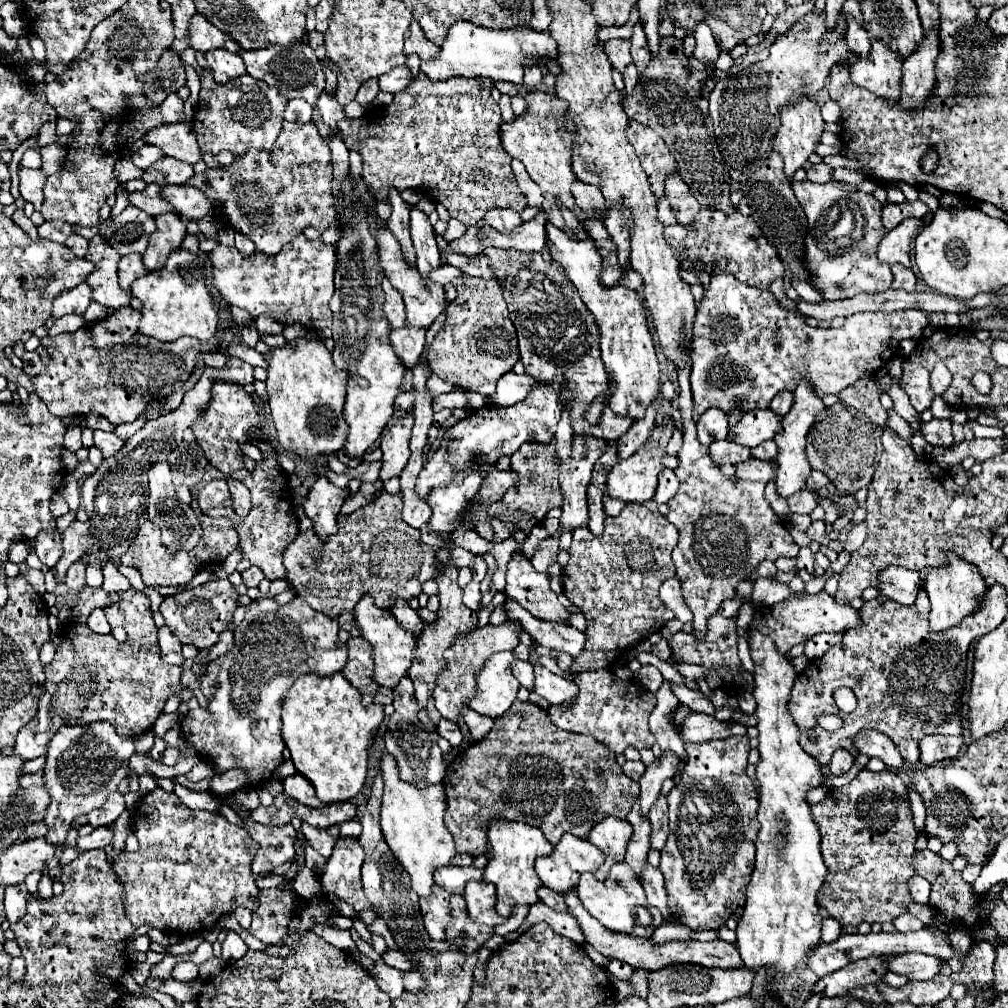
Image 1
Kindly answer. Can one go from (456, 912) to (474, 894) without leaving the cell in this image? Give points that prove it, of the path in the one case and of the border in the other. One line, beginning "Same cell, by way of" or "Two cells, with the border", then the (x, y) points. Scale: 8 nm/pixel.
Two cells, with the border (462, 895), (466, 902), (466, 913), (468, 914), (468, 917), (471, 918), (471, 920), (474, 920), (475, 922), (481, 923), (482, 925), (494, 927)

